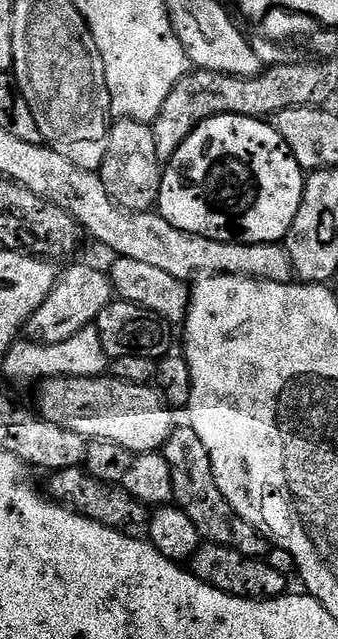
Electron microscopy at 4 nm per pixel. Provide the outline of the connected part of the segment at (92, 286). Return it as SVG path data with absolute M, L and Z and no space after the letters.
M71 267L60 274L55 281L54 289L45 297L41 309L25 325L28 340L36 343L60 343L69 341L81 329L92 326L99 314L113 301L113 288L110 274L106 270L98 271L95 267Z

